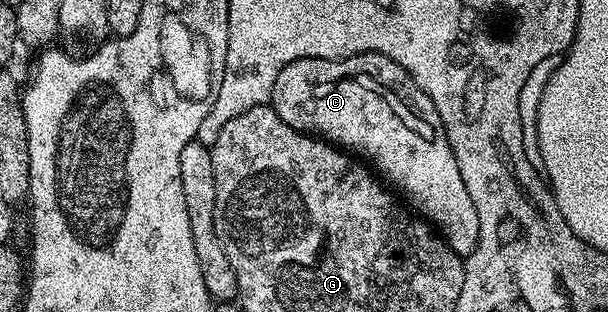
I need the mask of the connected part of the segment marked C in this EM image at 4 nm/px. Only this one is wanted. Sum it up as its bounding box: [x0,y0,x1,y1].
[270,51,481,257]

